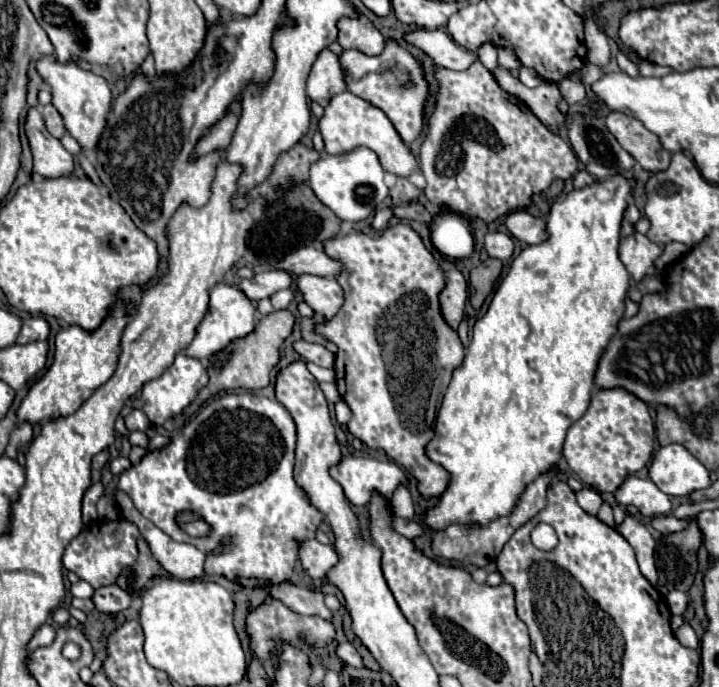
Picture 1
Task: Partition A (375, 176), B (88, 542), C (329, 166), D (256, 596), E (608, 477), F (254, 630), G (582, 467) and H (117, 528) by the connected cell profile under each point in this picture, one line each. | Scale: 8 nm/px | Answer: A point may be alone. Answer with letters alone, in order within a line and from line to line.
A C
B H
D
E G
F

